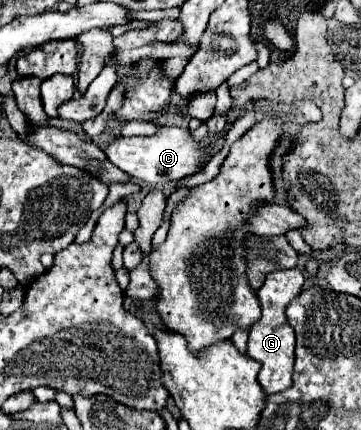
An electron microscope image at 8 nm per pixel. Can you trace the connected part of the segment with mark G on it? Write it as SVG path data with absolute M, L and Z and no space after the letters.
M287 269L287 271L273 271L263 287L257 291L263 315L261 319L251 327L249 331L249 343L247 343L247 353L251 359L261 363L259 371L259 383L267 395L281 393L287 387L293 385L291 375L293 375L293 349L295 349L295 331L287 321L285 307L301 293L305 283L305 277L299 269Z

